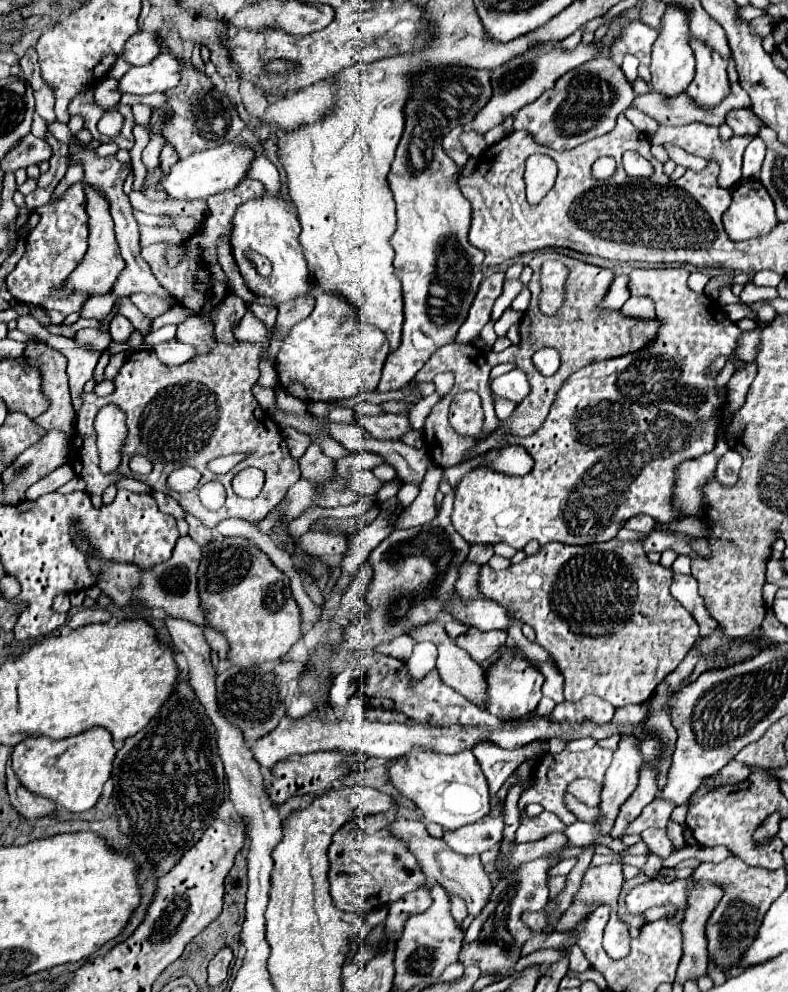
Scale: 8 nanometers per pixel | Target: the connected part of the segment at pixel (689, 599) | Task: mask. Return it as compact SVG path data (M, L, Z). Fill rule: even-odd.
M674 573L671 594L693 614L693 618L699 624L699 636L707 638L713 632L713 628L717 626L717 622L709 616L709 610L705 608L705 602L703 602L703 598L697 592L695 578L691 574Z

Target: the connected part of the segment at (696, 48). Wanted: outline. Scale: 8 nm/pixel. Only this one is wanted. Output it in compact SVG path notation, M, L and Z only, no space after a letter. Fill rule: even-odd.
M689 34L689 44L697 60L697 72L687 88L687 94L695 100L695 104L703 108L713 108L729 92L729 80L725 70L727 62L715 50L707 48L707 44L695 40L695 36L691 34Z

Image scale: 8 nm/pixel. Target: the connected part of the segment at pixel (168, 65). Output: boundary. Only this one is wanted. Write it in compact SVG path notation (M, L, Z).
M159 54L151 64L131 66L119 80L121 94L153 94L175 88L181 80L181 64L169 54Z

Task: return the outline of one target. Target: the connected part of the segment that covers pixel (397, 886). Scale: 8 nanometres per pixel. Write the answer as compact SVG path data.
M397 806L389 808L387 812L353 818L335 832L327 856L331 862L331 896L339 910L353 912L361 920L365 920L369 912L381 908L383 904L389 906L405 894L427 886L427 878L415 854L407 850L407 844L403 844L403 840L391 836L391 830L387 828L387 824L391 824L391 820L395 818Z

